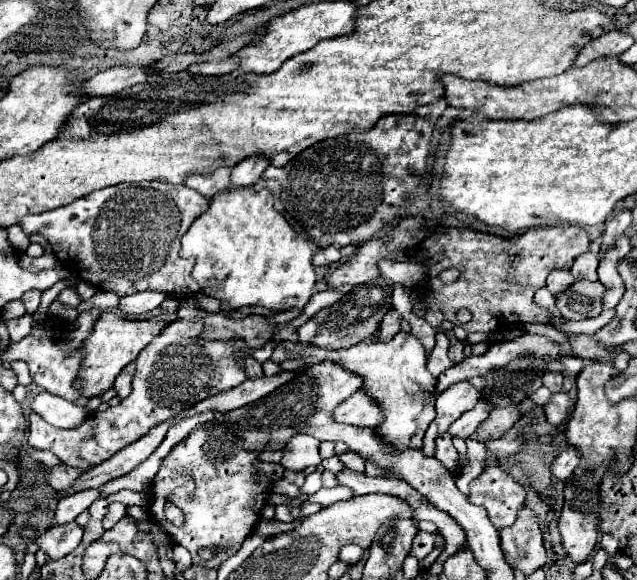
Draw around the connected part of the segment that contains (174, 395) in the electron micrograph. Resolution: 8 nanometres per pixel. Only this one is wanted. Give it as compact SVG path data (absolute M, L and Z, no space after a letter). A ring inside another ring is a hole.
M200 316L170 322L152 344L148 344L136 358L136 376L132 382L132 392L120 404L110 406L106 412L90 414L80 426L72 430L62 430L48 424L36 412L30 414L28 444L38 450L54 452L64 464L72 468L86 470L108 460L120 448L142 438L160 420L168 420L180 410L192 404L234 388L246 380L244 374L244 352L234 346L234 342L204 340L204 322Z

